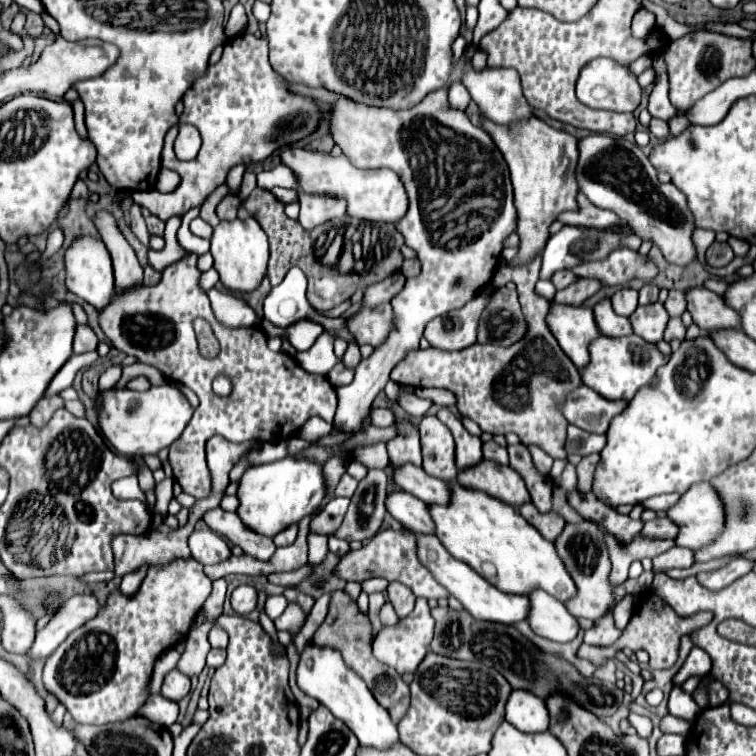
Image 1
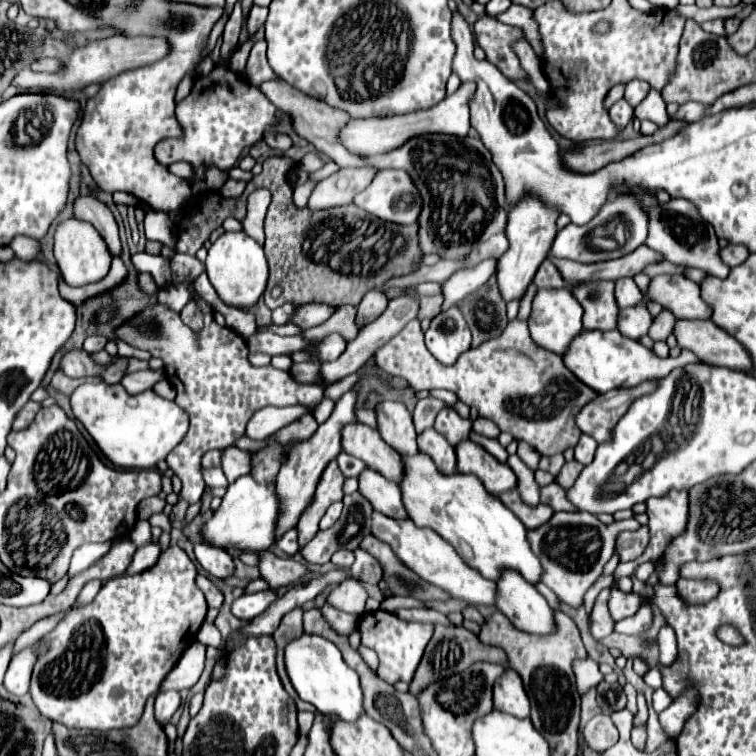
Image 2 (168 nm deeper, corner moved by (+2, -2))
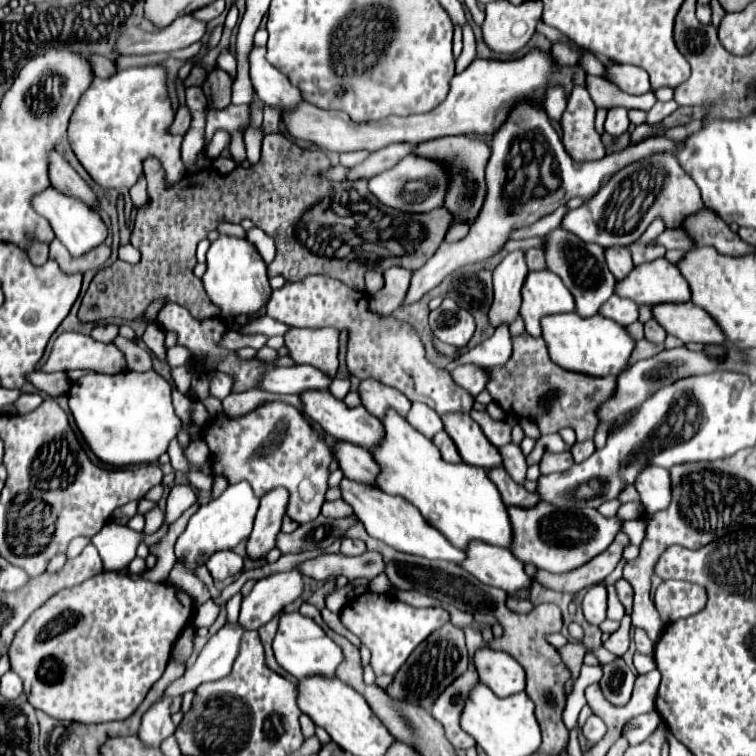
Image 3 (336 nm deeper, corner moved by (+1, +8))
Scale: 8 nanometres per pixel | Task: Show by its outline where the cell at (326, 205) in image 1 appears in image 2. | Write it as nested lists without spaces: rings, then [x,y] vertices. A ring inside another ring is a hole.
[[[371,166],[343,168],[315,186],[307,208],[319,210],[319,208],[351,204],[355,194],[359,194],[365,186],[369,186],[375,174],[377,174],[377,168],[371,168]]]

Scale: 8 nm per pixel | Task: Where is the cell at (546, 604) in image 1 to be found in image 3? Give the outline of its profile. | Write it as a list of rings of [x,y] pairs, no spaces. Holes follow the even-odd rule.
[[[470,544],[470,552],[466,552],[462,566],[482,584],[500,588],[506,594],[532,590],[532,578],[524,572],[524,564],[508,548]]]

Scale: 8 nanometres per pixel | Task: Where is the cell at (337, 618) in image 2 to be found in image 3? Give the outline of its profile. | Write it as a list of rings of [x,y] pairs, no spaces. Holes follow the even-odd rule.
[[[324,608],[322,610],[322,618],[324,618],[324,622],[334,630],[334,632],[338,632],[338,634],[342,634],[344,638],[348,638],[354,646],[358,646],[360,648],[360,640],[342,624],[342,620],[340,620],[340,616],[338,614],[334,614],[334,612],[330,612],[328,608]]]

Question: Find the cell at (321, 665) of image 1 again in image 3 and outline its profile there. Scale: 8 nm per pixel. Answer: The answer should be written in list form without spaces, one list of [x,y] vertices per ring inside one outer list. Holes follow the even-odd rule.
[[[286,612],[286,616],[282,616],[272,648],[278,664],[298,680],[310,676],[336,678],[336,670],[344,660],[342,648],[332,638],[328,638],[326,632],[314,620],[302,616],[300,612]]]

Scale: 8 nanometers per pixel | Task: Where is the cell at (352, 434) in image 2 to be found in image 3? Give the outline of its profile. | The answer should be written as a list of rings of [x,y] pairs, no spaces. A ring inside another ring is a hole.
[[[328,390],[322,392],[302,392],[302,402],[304,402],[304,410],[306,414],[316,420],[328,434],[332,434],[338,440],[350,442],[350,444],[358,444],[362,448],[374,450],[382,444],[384,440],[384,426],[376,416],[370,416],[370,412],[366,412],[364,406],[358,408],[348,408],[342,400],[336,400]]]

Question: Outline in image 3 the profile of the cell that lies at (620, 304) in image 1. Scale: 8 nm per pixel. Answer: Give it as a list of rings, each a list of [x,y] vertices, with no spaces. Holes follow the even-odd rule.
[[[608,248],[606,250],[606,262],[608,262],[610,272],[618,280],[624,280],[632,272],[632,268],[634,268],[630,252],[626,252],[626,248]]]

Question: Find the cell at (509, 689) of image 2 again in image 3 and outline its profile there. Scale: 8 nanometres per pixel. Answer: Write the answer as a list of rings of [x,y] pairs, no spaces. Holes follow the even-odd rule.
[[[482,648],[474,654],[474,664],[478,668],[480,682],[498,696],[514,696],[524,692],[526,672],[510,654]]]

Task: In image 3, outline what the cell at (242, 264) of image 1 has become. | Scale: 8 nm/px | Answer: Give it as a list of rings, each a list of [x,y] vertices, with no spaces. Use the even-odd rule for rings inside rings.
[[[220,234],[218,240],[210,244],[210,250],[206,254],[208,258],[208,270],[202,278],[202,284],[210,296],[210,300],[220,306],[222,316],[232,322],[236,314],[254,314],[258,312],[270,298],[272,290],[266,276],[266,262],[250,244],[246,238]]]

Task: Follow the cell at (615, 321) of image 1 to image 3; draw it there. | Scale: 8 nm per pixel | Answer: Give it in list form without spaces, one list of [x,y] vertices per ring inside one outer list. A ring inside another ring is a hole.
[[[562,228],[550,232],[550,236],[546,238],[546,264],[548,270],[558,274],[566,284],[566,288],[572,292],[576,300],[576,314],[584,318],[598,314],[600,306],[616,292],[616,278],[606,266],[604,248],[598,248],[598,244],[582,242],[578,240],[578,236],[570,236],[570,232],[562,232]]]

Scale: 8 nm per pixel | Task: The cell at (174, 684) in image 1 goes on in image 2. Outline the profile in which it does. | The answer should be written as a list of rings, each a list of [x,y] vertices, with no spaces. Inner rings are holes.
[[[171,690],[171,692],[161,692],[155,700],[155,718],[161,726],[165,726],[171,716],[175,714],[175,710],[181,706],[181,696],[179,692]]]

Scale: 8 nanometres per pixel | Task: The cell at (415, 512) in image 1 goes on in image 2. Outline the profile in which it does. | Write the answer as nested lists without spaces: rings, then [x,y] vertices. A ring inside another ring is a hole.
[[[365,468],[357,480],[359,480],[361,496],[371,502],[373,510],[389,518],[407,518],[397,482],[389,482],[385,476],[377,474],[371,468]]]

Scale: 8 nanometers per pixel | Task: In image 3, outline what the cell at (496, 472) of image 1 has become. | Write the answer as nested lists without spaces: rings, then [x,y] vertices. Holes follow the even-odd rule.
[[[470,414],[466,416],[442,416],[444,430],[454,440],[462,460],[470,466],[478,466],[484,470],[502,468],[502,456],[498,448],[494,448],[486,436],[482,436],[482,430],[474,420],[470,420]]]

